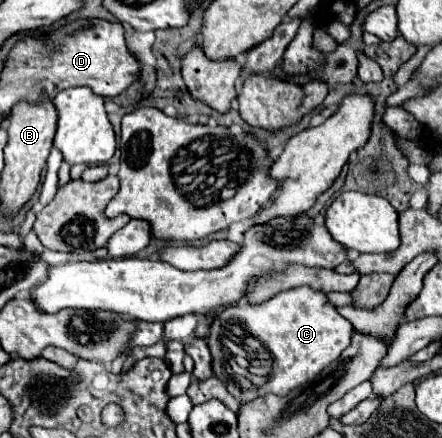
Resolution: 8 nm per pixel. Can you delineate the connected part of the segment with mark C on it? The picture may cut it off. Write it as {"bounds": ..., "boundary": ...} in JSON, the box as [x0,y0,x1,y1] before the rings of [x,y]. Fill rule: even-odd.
{"bounds":[209,288,353,402],"boundary":[[[313,288],[285,290],[257,306],[249,306],[249,304],[235,306],[235,322],[241,324],[249,336],[253,336],[261,344],[265,344],[265,348],[273,356],[273,368],[271,368],[269,380],[255,390],[241,390],[241,388],[237,388],[235,382],[227,380],[227,376],[223,372],[225,358],[223,358],[223,346],[219,342],[221,338],[217,336],[217,338],[209,340],[209,346],[213,350],[213,372],[219,380],[225,382],[227,390],[239,402],[255,400],[255,398],[259,398],[259,394],[263,396],[267,392],[285,396],[293,388],[313,380],[323,368],[327,368],[333,360],[339,358],[339,354],[351,344],[351,334],[353,334],[351,322],[345,320],[343,316],[339,316],[337,308],[327,300],[327,296],[323,292],[315,292]]]}

